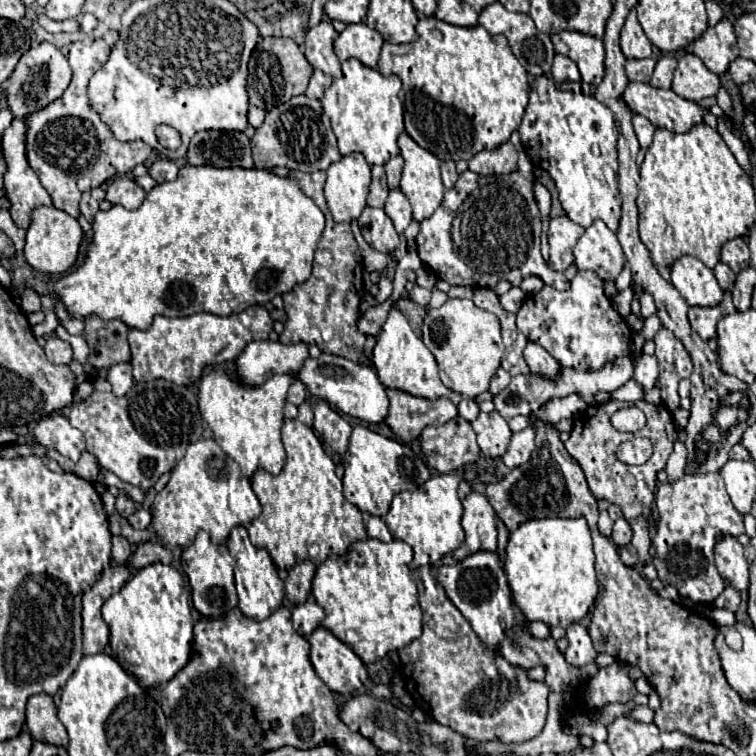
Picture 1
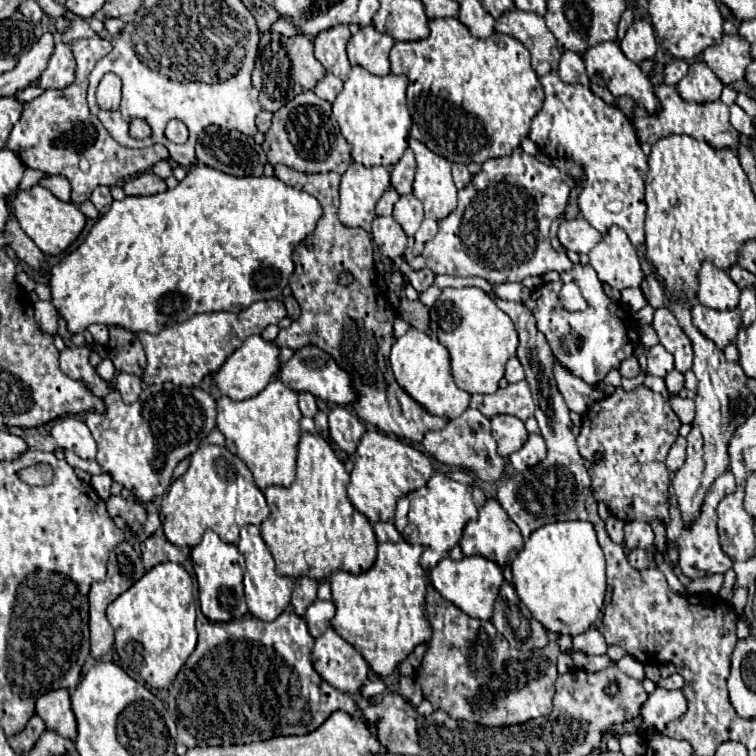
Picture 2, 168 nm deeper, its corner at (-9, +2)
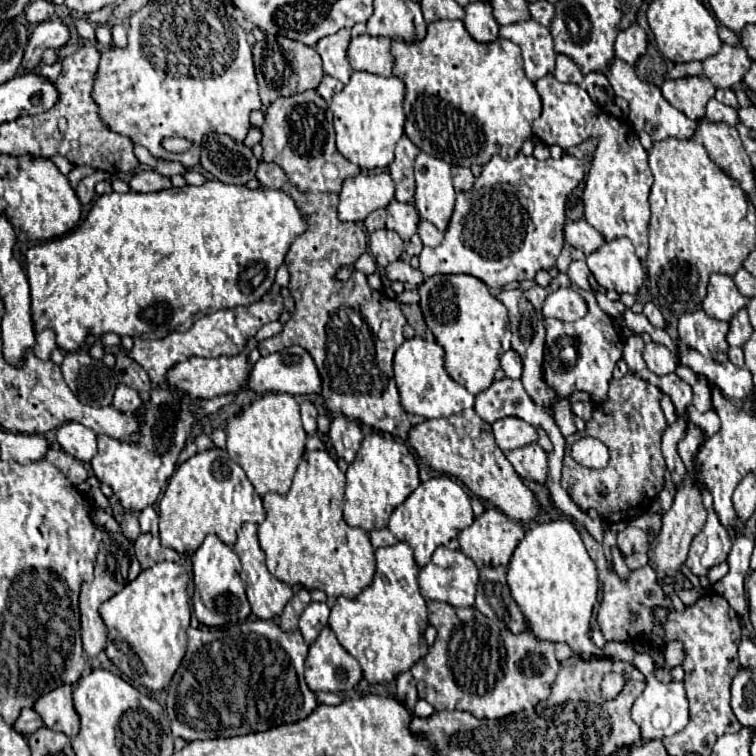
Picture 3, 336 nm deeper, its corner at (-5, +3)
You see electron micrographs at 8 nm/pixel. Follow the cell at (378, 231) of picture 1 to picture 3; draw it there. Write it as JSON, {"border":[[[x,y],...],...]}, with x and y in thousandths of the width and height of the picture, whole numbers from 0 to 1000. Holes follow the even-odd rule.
{"border":[[[505,302],[489,310],[489,333],[500,352],[508,354],[511,349],[529,341],[529,336],[534,333],[534,320],[521,304]]]}

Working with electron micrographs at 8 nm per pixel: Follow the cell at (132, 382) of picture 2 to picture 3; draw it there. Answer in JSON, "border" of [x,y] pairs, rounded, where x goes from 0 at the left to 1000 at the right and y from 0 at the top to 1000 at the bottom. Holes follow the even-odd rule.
{"border":[[[159,508],[153,513],[151,532],[148,532],[151,540],[156,540],[164,548],[177,548],[185,540],[185,534],[188,534],[188,529],[185,529],[185,524],[183,524],[183,519],[177,513],[172,513],[167,508]]]}

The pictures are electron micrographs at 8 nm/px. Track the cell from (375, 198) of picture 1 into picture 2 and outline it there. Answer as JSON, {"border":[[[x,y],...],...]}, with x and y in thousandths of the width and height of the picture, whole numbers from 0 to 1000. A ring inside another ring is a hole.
{"border":[[[516,247],[505,261],[503,261],[503,266],[500,266],[500,271],[497,271],[497,284],[508,284],[508,287],[516,287],[519,284],[519,274],[521,274],[521,269],[526,266],[526,255],[524,255],[524,250],[521,247]]]}

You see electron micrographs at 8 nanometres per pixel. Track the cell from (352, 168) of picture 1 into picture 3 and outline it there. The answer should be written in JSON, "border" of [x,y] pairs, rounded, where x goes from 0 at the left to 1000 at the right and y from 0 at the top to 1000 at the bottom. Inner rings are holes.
{"border":[[[513,228],[484,233],[471,230],[455,238],[450,251],[447,288],[455,294],[479,294],[492,278],[511,275],[521,262],[521,241]]]}

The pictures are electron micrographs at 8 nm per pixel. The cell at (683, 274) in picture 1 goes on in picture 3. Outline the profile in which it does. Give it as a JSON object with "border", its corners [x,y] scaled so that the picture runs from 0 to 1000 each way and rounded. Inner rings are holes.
{"border":[[[942,362],[937,373],[937,389],[929,397],[929,407],[937,418],[966,426],[968,418],[987,405],[987,394],[976,386],[968,365]]]}

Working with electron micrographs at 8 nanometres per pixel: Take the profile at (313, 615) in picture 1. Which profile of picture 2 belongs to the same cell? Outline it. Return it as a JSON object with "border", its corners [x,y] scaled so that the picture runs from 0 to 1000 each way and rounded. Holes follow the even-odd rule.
{"border":[[[418,792],[407,803],[407,808],[402,813],[410,840],[413,843],[423,843],[423,837],[429,837],[429,832],[437,829],[437,821],[439,821],[442,811],[444,811],[444,803],[442,803],[439,795],[423,795],[423,792]]]}

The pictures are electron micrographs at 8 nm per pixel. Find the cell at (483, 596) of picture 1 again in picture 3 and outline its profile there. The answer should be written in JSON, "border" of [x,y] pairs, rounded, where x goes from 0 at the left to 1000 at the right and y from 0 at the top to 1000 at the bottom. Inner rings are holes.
{"border":[[[582,722],[571,741],[556,754],[553,762],[553,772],[556,772],[556,783],[563,794],[582,794],[590,796],[601,804],[622,804],[627,802],[627,788],[630,788],[630,775],[635,767],[635,754],[630,751],[630,746],[614,735],[611,730],[601,730],[593,728],[590,722]]]}

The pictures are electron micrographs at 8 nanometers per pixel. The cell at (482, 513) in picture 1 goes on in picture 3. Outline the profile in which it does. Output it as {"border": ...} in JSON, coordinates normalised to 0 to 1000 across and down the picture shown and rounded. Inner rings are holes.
{"border":[[[646,669],[640,675],[638,683],[632,683],[627,688],[624,696],[614,698],[606,706],[606,717],[608,717],[608,728],[627,741],[627,746],[632,751],[638,749],[672,749],[680,725],[685,722],[685,717],[693,712],[693,696],[680,690],[677,685],[672,685],[667,677],[661,677],[656,669]]]}

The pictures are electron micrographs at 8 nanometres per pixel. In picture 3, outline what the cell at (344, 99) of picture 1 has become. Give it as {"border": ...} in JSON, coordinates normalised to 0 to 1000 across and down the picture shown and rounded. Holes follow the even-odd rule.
{"border":[[[466,95],[463,108],[437,132],[447,201],[474,222],[505,222],[521,212],[521,193],[534,177],[534,108],[487,95]]]}

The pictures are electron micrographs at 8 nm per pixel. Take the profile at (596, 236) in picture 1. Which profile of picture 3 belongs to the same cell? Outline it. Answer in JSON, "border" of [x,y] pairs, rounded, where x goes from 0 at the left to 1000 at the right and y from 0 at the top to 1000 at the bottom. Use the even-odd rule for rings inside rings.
{"border":[[[815,315],[775,341],[788,373],[802,384],[841,389],[852,376],[852,357],[831,315]]]}

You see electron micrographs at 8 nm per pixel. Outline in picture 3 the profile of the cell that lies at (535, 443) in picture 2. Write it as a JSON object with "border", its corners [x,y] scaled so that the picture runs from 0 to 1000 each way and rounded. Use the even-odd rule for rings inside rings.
{"border":[[[709,585],[675,595],[669,606],[690,632],[720,640],[720,632],[725,630],[725,601]]]}

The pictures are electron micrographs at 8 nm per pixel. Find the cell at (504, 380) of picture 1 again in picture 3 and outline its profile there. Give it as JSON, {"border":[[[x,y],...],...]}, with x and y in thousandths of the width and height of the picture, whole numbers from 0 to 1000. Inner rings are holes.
{"border":[[[672,463],[664,474],[661,474],[661,484],[664,484],[664,489],[667,489],[667,495],[672,497],[672,500],[688,500],[690,497],[690,476],[688,476],[688,471],[683,471],[683,466],[680,463]]]}

